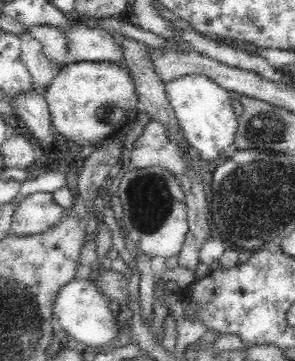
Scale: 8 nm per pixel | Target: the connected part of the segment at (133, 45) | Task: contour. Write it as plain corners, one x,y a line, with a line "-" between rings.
114,29
105,30
113,36
115,44
119,44
121,50
123,50
123,60
125,61
131,79
133,79
139,101
141,101
141,105
145,106
145,111
149,113
153,120
162,121
162,124
166,126
167,133
169,133
171,138
174,138
174,141
185,143
186,137
177,121
175,110
171,107
166,92
166,83
159,78
159,74
155,70
153,57
150,56
151,48
136,39
131,39
128,35
123,35
120,31
114,31

